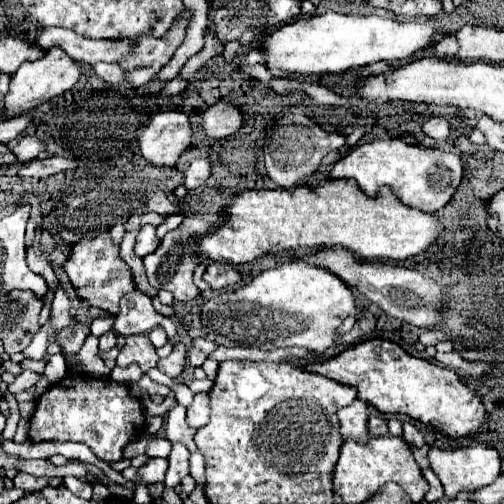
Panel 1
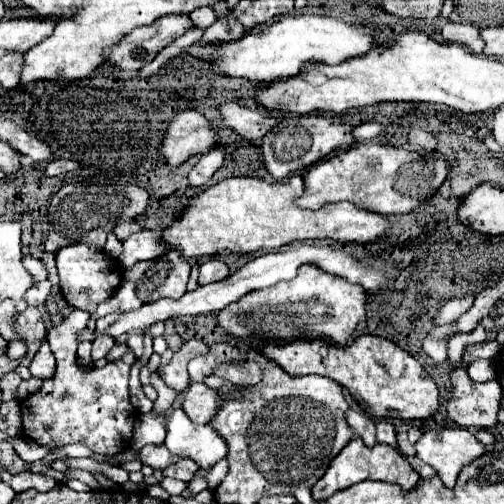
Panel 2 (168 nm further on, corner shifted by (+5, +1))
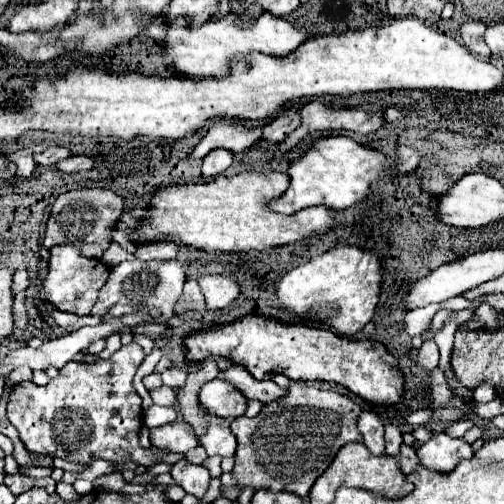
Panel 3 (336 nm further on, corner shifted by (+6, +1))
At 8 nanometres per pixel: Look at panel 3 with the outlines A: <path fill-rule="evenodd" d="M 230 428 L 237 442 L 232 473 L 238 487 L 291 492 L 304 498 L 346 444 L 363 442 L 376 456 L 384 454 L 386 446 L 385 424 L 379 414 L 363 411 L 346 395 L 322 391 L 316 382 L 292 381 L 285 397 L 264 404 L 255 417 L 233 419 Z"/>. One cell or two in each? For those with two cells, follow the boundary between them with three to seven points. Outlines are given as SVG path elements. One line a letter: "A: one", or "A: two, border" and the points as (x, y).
A: two, border (362, 410), (357, 417), (357, 427), (361, 433), (362, 441)

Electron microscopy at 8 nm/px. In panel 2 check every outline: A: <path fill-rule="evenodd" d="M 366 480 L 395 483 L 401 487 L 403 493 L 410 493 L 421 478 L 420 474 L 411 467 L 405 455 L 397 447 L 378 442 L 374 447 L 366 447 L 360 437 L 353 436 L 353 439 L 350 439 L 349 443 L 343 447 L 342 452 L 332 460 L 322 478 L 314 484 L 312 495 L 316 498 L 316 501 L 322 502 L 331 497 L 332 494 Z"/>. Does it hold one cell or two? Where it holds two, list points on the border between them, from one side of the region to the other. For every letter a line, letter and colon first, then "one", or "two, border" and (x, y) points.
A: one

